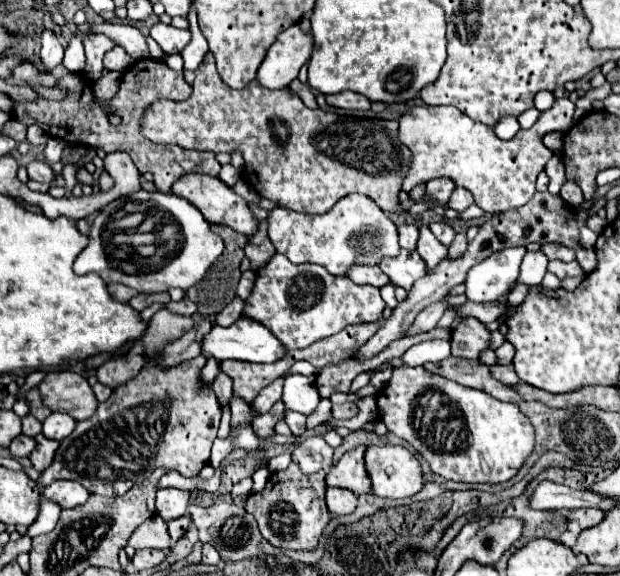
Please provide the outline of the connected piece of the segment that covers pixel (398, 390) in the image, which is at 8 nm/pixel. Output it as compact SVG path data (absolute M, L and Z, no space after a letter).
M422 366L394 368L390 382L376 394L376 402L378 418L388 426L388 430L414 446L420 456L430 464L432 472L440 474L446 480L474 484L508 482L518 474L518 470L524 466L534 450L534 428L518 406L514 406L512 402L498 402L488 394L458 386L456 382L448 382L442 376L430 374Z

